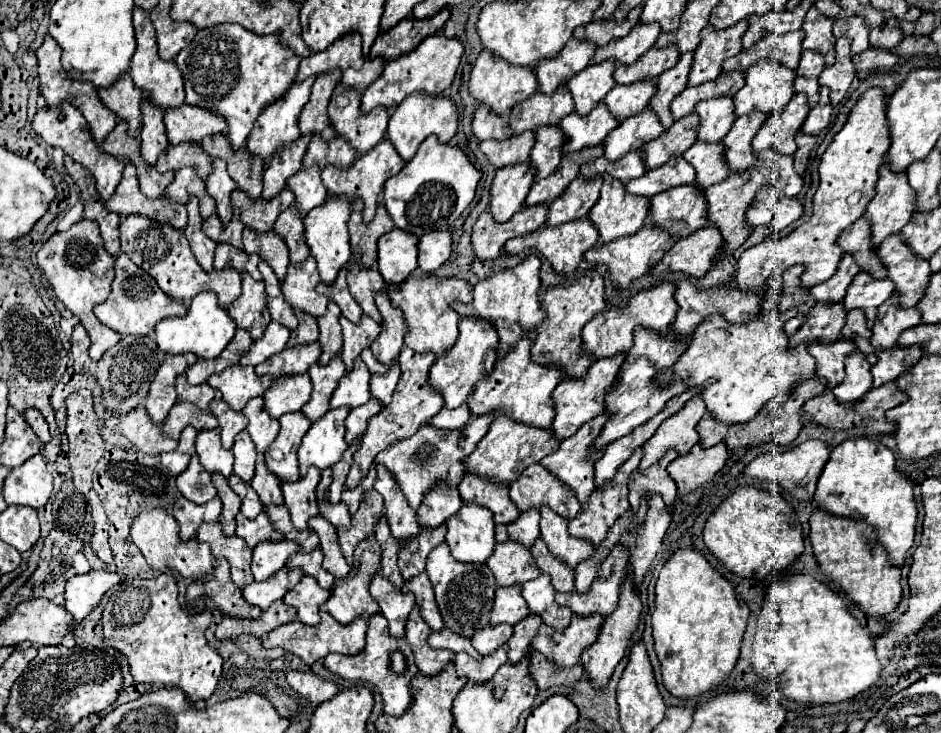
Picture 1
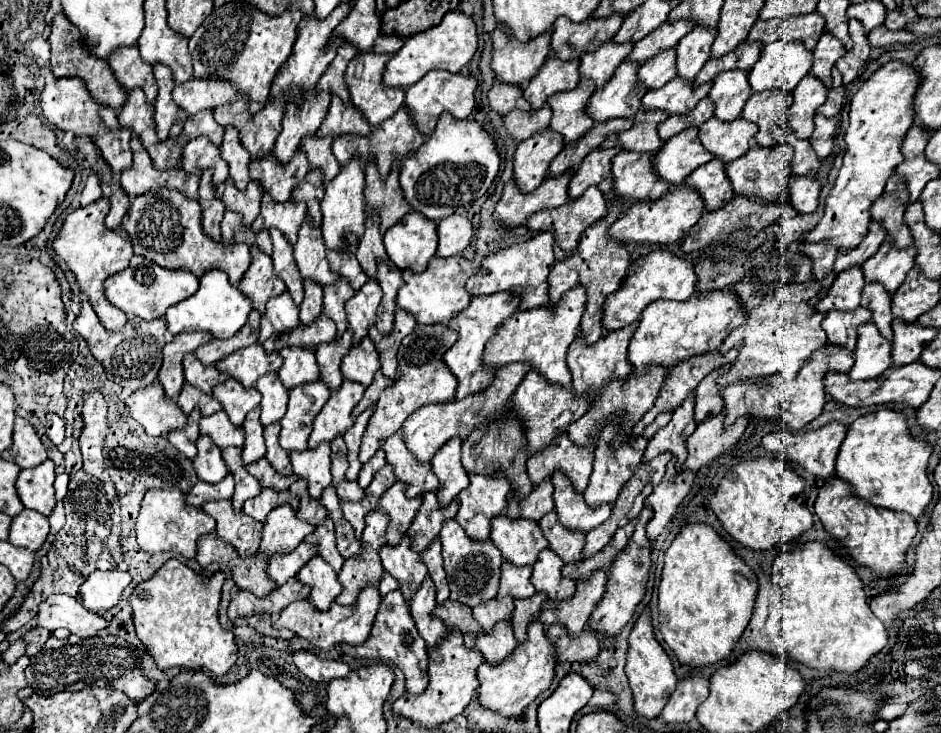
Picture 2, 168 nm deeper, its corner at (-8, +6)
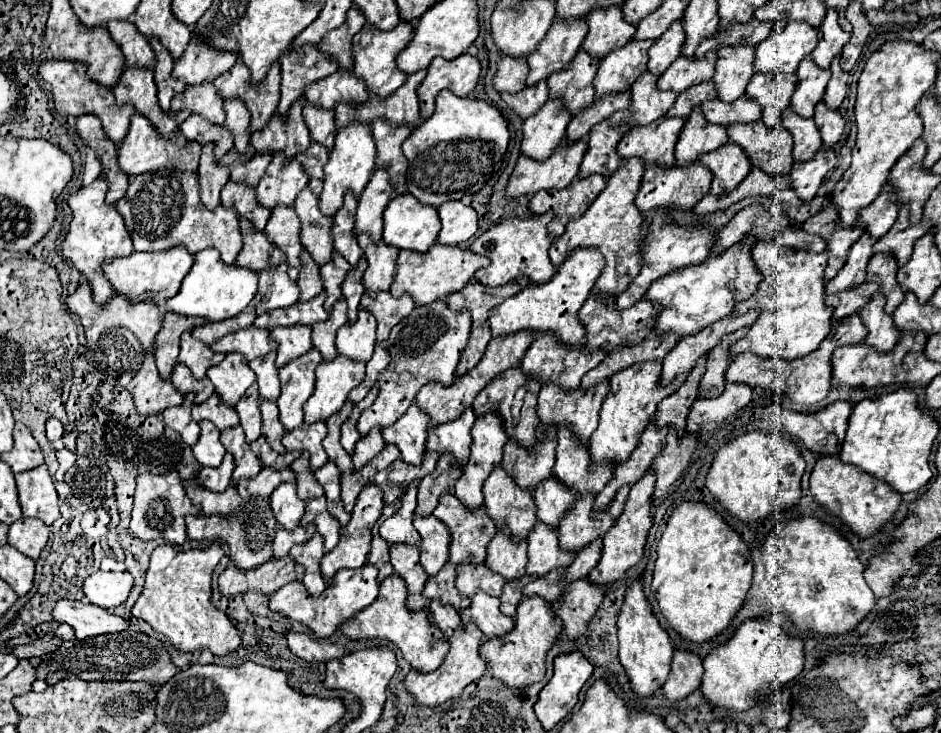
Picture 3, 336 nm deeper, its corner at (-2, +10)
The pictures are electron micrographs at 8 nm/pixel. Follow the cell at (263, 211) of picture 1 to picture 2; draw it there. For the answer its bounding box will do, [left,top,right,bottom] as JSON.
[250,153,310,201]

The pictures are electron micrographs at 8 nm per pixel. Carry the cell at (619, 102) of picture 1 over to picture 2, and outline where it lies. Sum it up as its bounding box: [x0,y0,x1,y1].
[638,51,676,89]

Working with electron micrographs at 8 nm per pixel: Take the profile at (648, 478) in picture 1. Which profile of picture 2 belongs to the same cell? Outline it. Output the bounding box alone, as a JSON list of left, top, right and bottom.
[644,393,696,463]

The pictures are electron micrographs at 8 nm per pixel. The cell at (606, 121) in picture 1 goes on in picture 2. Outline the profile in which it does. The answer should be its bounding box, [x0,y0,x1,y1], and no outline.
[586,61,646,123]

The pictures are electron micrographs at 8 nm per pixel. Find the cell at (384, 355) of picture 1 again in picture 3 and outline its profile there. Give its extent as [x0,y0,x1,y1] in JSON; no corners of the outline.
[358,233,400,295]

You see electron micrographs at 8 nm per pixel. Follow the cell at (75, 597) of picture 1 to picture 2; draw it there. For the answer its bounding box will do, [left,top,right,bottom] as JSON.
[80,571,130,611]

